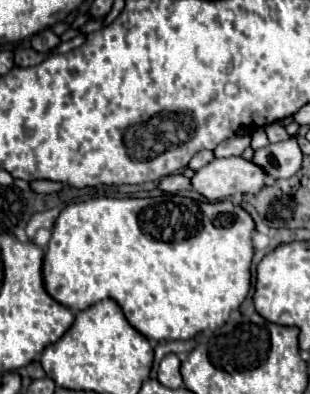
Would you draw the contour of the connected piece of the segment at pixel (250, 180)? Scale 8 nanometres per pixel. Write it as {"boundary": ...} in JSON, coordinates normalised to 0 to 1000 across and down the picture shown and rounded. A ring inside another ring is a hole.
{"boundary":[[[768,396],[768,401],[690,401],[677,416],[645,426],[619,447],[619,462],[626,462],[632,487],[645,487],[671,508],[697,513],[697,508],[723,508],[735,497],[755,497],[761,487],[774,487],[774,492],[826,492],[858,472],[858,452],[865,452],[865,442],[858,442],[858,431],[845,421]]]}

